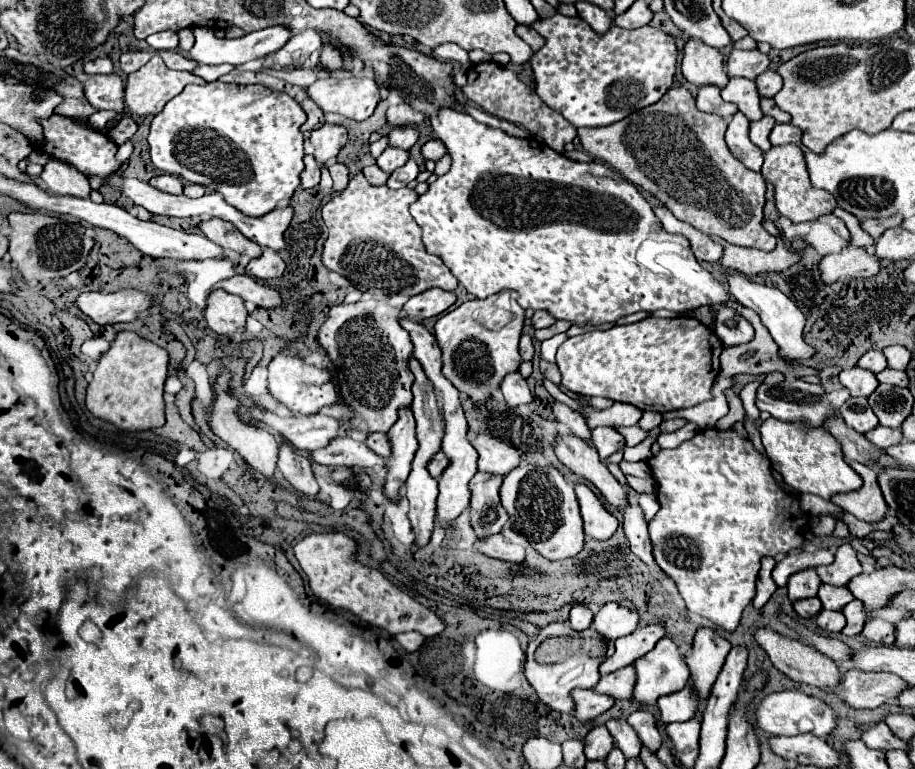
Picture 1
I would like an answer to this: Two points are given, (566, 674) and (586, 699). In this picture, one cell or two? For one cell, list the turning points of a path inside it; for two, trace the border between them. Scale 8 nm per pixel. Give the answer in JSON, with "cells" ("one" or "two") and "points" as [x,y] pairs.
{"cells":"two","points":[[572,713],[574,703],[572,697],[570,696],[570,692],[574,691],[576,688],[592,689]]}

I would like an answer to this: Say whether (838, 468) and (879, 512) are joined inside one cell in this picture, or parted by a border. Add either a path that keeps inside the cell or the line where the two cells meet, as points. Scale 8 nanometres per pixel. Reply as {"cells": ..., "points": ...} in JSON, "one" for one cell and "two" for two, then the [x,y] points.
{"cells":"two","points":[[832,501],[834,496],[853,492],[863,484],[862,477],[848,464],[848,461]]}

